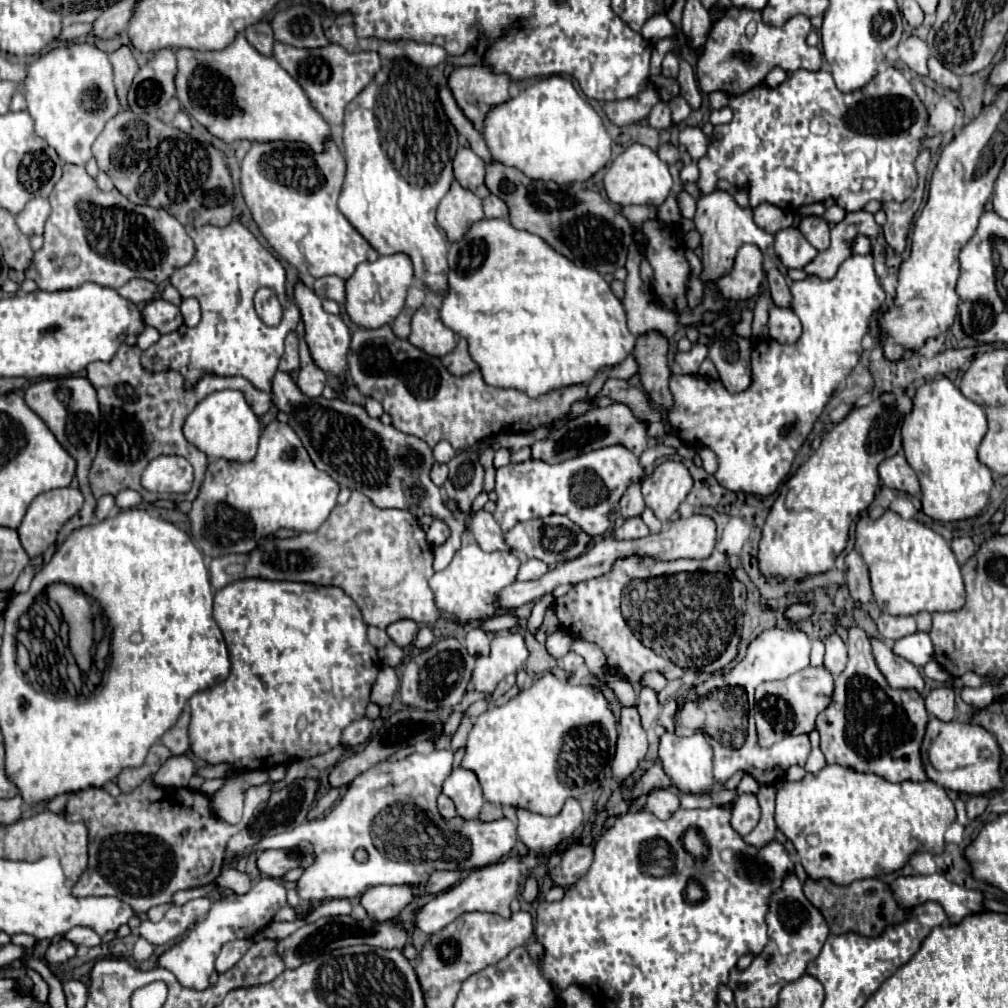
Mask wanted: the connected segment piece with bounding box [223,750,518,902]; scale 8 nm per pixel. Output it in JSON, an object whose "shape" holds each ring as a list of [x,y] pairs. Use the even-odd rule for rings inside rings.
{"shape":[[[434,750],[428,756],[424,754],[412,754],[404,760],[396,762],[380,762],[374,768],[366,770],[364,774],[356,776],[346,794],[340,798],[340,802],[324,816],[316,818],[312,822],[304,822],[298,828],[276,834],[264,836],[257,844],[247,848],[241,855],[233,859],[225,857],[223,868],[236,868],[238,861],[249,856],[254,861],[254,852],[267,849],[292,849],[301,841],[308,841],[314,848],[314,864],[308,866],[298,880],[298,894],[302,900],[308,902],[322,902],[322,900],[334,900],[334,898],[356,898],[364,894],[372,886],[380,884],[426,884],[432,872],[436,870],[472,870],[482,868],[500,862],[516,844],[516,824],[508,818],[482,822],[478,818],[464,820],[460,816],[446,820],[438,814],[436,798],[442,792],[442,782],[452,770],[452,750]],[[356,848],[366,848],[370,858],[368,862],[360,864],[354,860]]]}

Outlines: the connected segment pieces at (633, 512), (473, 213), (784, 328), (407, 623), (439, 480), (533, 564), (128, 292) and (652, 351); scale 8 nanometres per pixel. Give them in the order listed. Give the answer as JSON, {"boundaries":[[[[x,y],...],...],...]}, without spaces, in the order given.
{"boundaries":[[[[642,480],[640,482],[632,482],[632,486],[628,486],[624,498],[620,498],[620,506],[618,506],[618,514],[620,516],[618,516],[618,520],[642,514],[642,510],[644,510],[646,504],[644,504],[640,486],[642,486]]],[[[456,180],[452,182],[448,194],[438,204],[436,220],[444,228],[450,242],[460,240],[474,222],[484,218],[482,200],[470,192],[464,190]]],[[[770,308],[770,338],[780,344],[792,344],[800,338],[802,324],[790,308]]],[[[398,620],[398,622],[390,624],[390,626],[386,628],[386,632],[388,632],[390,640],[392,640],[396,646],[408,648],[408,646],[412,646],[412,642],[414,642],[414,638],[416,638],[418,624],[412,622],[412,620]]],[[[434,464],[434,468],[432,468],[432,472],[430,472],[430,478],[432,478],[432,482],[436,484],[436,486],[440,486],[442,488],[442,484],[446,482],[446,478],[448,478],[448,466],[446,464]]],[[[526,560],[520,566],[520,572],[516,576],[516,580],[536,580],[540,576],[544,576],[548,572],[548,566],[540,560]]],[[[134,278],[128,284],[124,284],[118,292],[124,298],[132,300],[134,304],[146,304],[146,302],[152,302],[154,296],[158,296],[160,288],[154,282],[148,282],[148,280],[142,280],[142,278]]],[[[660,332],[638,336],[632,356],[638,362],[644,390],[666,412],[672,406],[672,394],[668,390],[668,380],[672,376],[668,368],[668,338]]]]}

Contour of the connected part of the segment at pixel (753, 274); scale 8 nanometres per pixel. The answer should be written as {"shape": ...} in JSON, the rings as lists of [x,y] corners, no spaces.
{"shape":[[[754,244],[743,245],[734,258],[732,270],[718,278],[718,286],[722,288],[726,298],[732,300],[748,300],[756,292],[760,292],[760,284],[764,280],[764,256]]]}

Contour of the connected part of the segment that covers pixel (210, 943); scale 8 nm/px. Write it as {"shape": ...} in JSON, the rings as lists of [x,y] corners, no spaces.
{"shape":[[[262,878],[260,882],[254,884],[254,888],[244,894],[230,894],[218,902],[212,904],[208,916],[198,922],[174,948],[170,948],[168,952],[164,952],[158,960],[158,964],[166,970],[170,970],[182,986],[186,988],[194,988],[194,990],[206,990],[208,978],[214,970],[214,960],[220,954],[222,946],[230,940],[240,940],[240,938],[252,938],[258,934],[258,930],[262,930],[264,926],[268,926],[274,918],[274,914],[286,906],[286,888],[282,882],[278,882],[276,878]]]}

